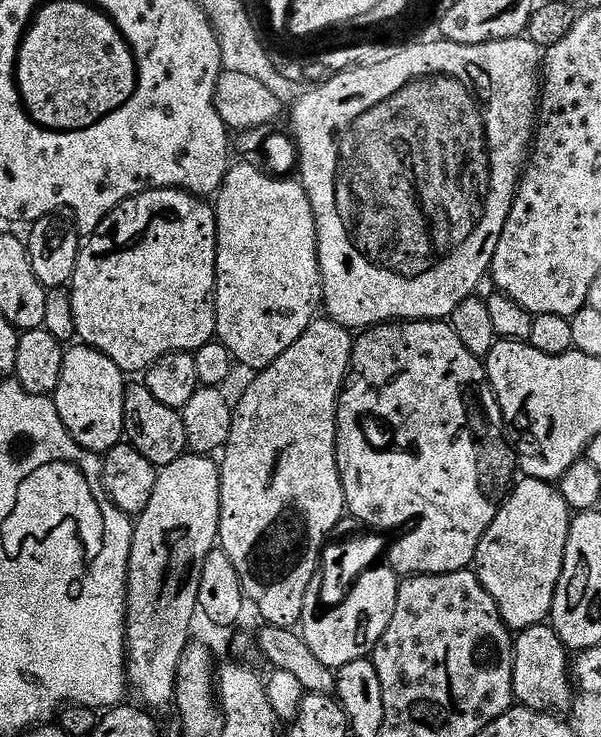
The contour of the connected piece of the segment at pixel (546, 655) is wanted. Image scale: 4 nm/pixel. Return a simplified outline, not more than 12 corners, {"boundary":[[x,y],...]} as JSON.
{"boundary":[[551,623],[514,640],[512,695],[553,714],[573,707],[570,652]]}

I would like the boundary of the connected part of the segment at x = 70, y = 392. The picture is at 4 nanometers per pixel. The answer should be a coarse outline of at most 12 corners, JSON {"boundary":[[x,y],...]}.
{"boundary":[[98,349],[65,351],[54,399],[74,442],[125,439],[126,373]]}

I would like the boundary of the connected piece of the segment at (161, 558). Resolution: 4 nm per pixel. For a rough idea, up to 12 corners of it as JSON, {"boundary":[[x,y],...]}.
{"boundary":[[220,466],[159,469],[128,567],[128,682],[176,699],[202,566]]}

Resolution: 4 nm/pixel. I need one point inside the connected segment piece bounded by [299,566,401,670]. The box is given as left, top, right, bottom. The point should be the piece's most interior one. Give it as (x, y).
(350, 635)

